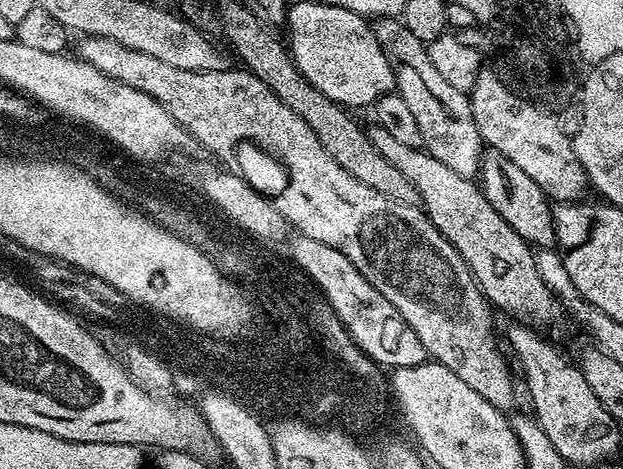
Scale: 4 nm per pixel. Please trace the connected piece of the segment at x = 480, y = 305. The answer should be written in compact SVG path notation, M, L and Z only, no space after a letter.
M89 35L80 40L78 57L82 61L106 73L106 77L114 77L114 81L122 81L122 85L130 85L154 97L154 101L161 103L170 117L178 121L178 125L188 130L198 145L200 143L216 153L229 154L240 143L255 143L283 163L288 171L288 184L275 204L289 228L305 239L322 241L322 245L338 249L356 266L358 273L362 273L362 277L366 277L366 281L370 281L378 293L382 293L382 297L392 299L395 296L392 299L394 309L398 309L406 325L418 333L418 341L422 341L425 352L435 362L446 365L450 373L458 373L458 377L462 377L462 381L466 381L474 393L486 397L490 405L501 409L508 409L515 401L512 371L496 344L496 331L492 328L494 308L484 298L458 249L446 241L444 234L429 221L423 209L398 205L398 201L390 201L390 197L382 197L382 193L370 189L370 185L362 185L362 181L350 177L350 173L346 173L346 169L342 169L342 165L338 165L338 161L334 161L326 149L322 149L322 141L314 137L314 129L310 129L310 125L306 125L306 121L298 117L294 109L282 105L271 89L247 69L188 72L104 36Z

